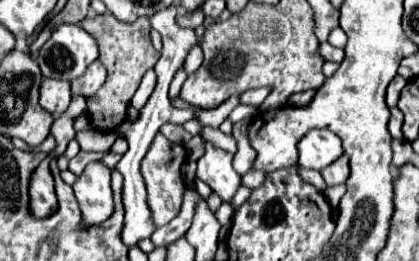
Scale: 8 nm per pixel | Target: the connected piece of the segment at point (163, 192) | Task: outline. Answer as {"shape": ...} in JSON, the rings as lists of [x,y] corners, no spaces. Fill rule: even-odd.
{"shape":[[[161,133],[155,135],[153,145],[149,147],[147,155],[141,161],[141,173],[145,177],[147,183],[147,193],[149,193],[149,209],[153,213],[153,221],[155,225],[167,225],[173,217],[177,217],[177,213],[181,211],[181,201],[183,201],[183,193],[185,193],[185,181],[181,175],[181,161],[185,163],[185,147],[183,147],[183,159],[175,155],[173,143],[163,137]]]}

